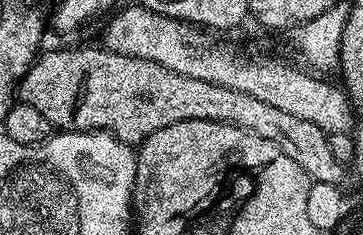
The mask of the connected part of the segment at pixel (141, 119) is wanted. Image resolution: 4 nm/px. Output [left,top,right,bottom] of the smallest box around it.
[19,46,346,183]

